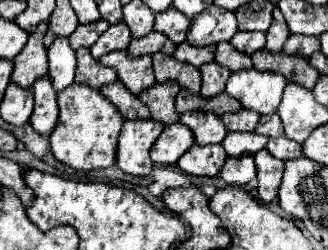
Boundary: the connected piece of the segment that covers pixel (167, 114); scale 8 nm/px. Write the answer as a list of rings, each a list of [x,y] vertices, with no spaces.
[[[164,82],[144,90],[142,94],[138,94],[138,98],[148,106],[152,120],[158,120],[168,126],[180,120],[180,114],[174,108],[174,98],[178,92],[180,92],[180,86],[176,82]]]

